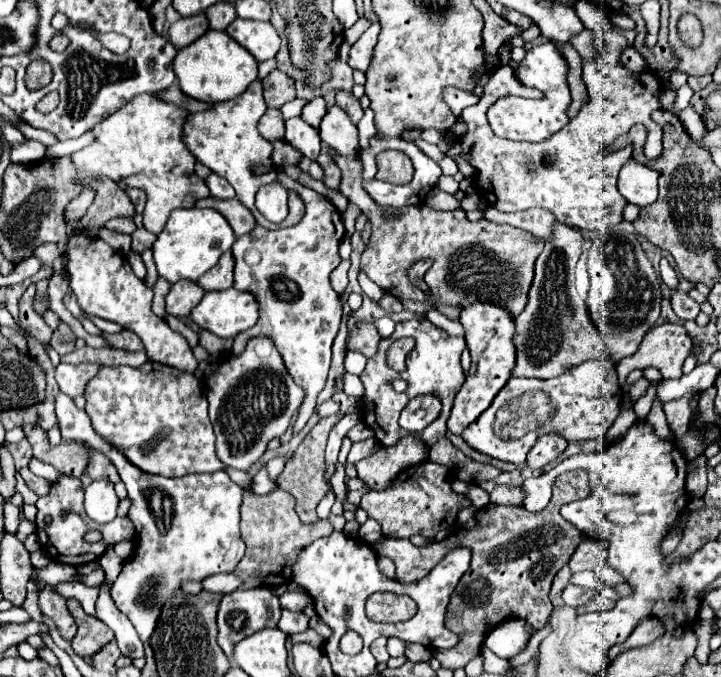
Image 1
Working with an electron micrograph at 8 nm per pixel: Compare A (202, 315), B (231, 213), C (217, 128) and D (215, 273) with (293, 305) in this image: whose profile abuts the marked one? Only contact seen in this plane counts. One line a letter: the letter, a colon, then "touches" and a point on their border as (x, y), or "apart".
A: touches (258, 308)
B: touches (248, 232)
C: touches (260, 188)
D: touches (233, 267)

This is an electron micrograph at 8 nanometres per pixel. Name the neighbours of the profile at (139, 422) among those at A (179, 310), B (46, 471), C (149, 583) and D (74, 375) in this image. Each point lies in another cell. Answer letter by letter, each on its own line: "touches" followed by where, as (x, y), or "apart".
A: apart
B: apart
C: touches (135, 465)
D: touches (89, 379)

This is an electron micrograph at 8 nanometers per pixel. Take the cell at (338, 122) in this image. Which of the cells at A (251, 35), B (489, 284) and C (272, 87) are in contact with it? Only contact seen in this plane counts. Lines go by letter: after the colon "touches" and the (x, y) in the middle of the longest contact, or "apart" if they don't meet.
A: apart
B: touches (349, 155)
C: apart

